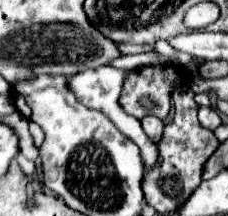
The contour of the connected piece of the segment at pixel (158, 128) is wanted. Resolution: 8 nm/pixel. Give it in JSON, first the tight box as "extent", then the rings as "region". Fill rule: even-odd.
{"extent":[141,116,163,142],"region":[[[145,116],[145,118],[141,120],[141,126],[143,126],[145,134],[147,134],[153,142],[157,142],[157,140],[161,138],[161,134],[163,134],[163,120],[159,120],[157,116]]]}

